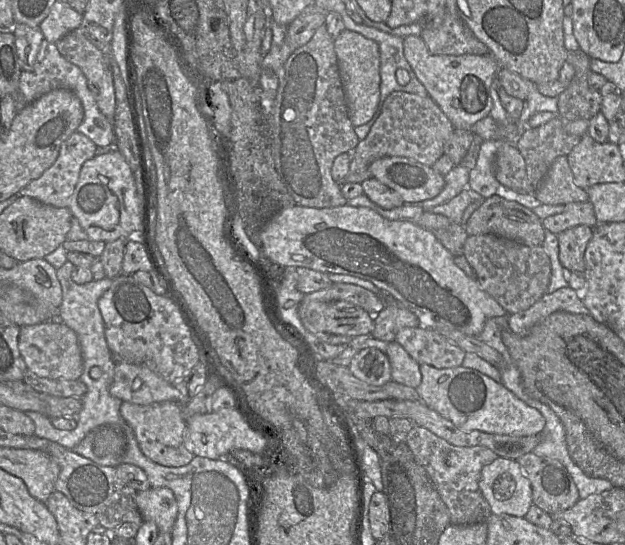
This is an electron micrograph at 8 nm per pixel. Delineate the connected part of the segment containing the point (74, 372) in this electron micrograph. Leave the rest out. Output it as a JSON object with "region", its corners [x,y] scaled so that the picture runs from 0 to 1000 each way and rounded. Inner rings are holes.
{"region":[[[80,587],[46,598],[34,598],[29,640],[45,679],[66,694],[126,695],[133,681],[133,659],[123,613],[96,587]]]}

